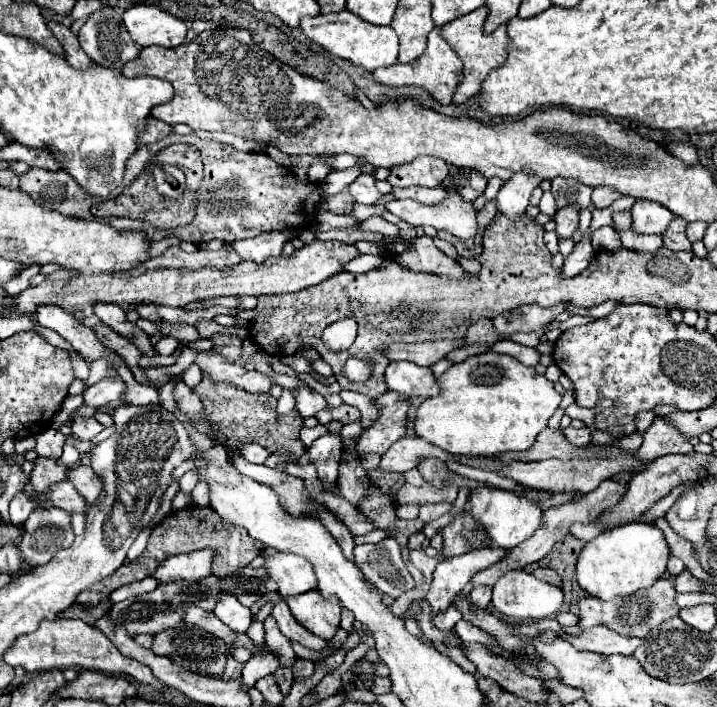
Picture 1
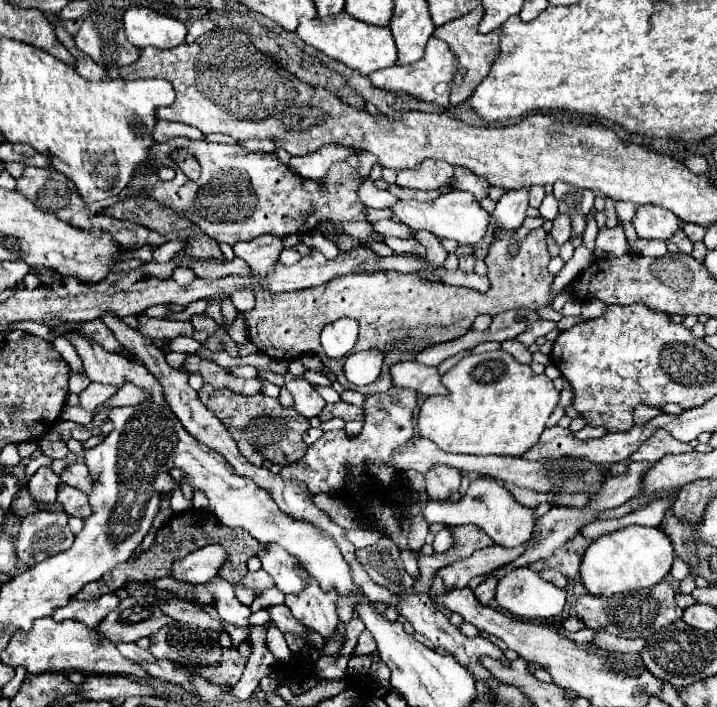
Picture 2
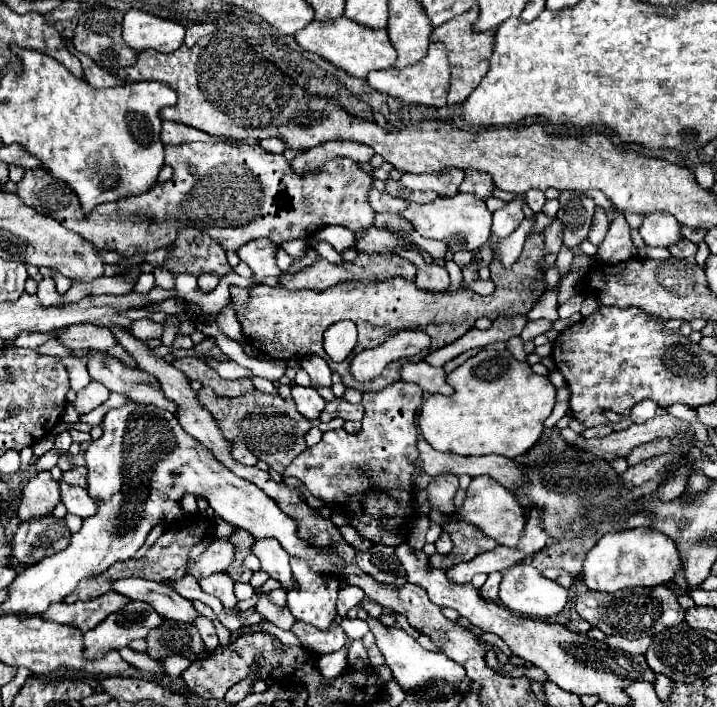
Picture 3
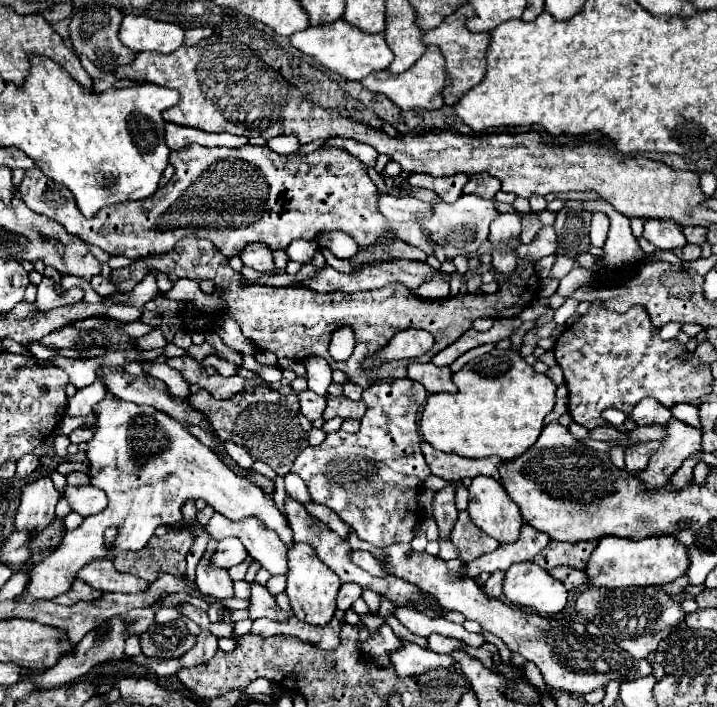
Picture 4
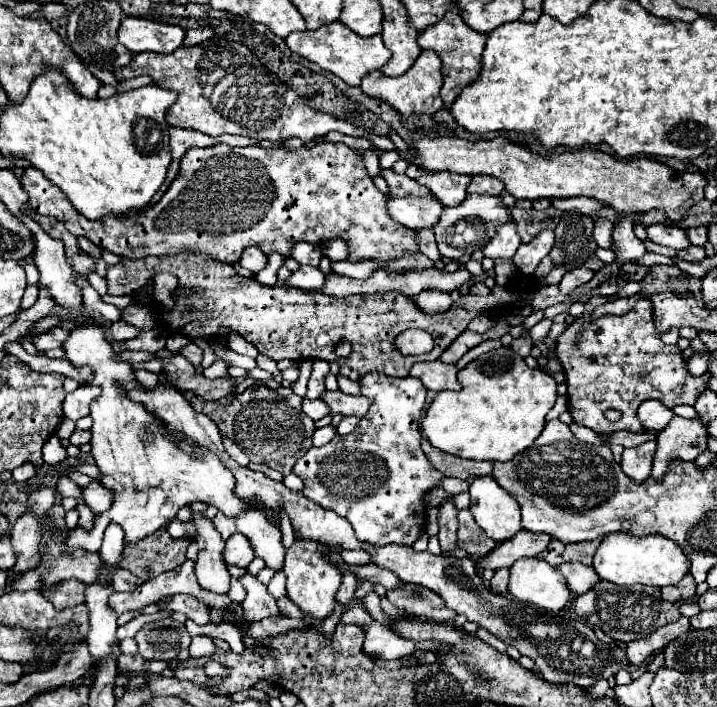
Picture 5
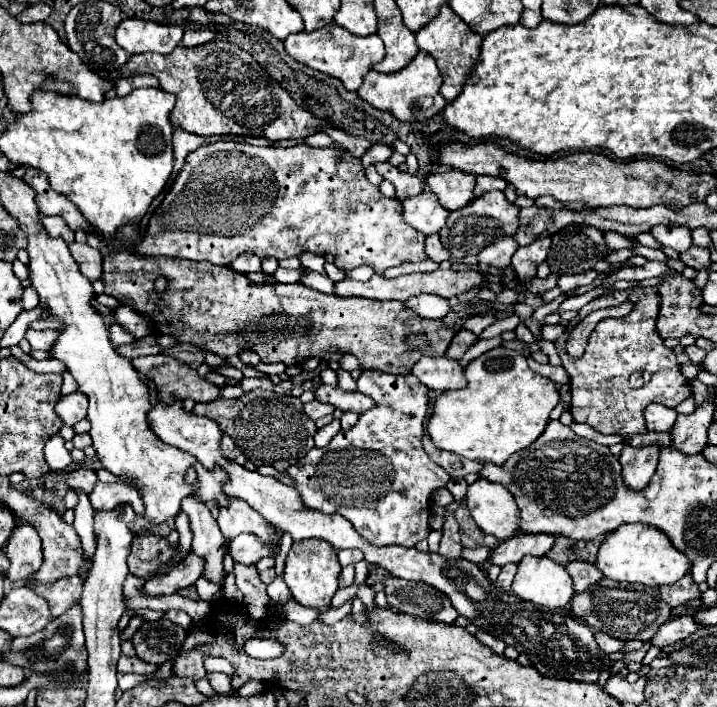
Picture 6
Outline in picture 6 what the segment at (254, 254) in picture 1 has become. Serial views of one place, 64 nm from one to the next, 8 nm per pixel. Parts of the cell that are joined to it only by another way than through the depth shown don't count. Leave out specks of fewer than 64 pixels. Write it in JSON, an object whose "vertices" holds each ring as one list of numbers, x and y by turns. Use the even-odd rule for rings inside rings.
{"vertices":[[244,252,240,254,236,260,232,260,228,264,232,270,240,272,240,274,252,274,252,272,260,272,260,258,250,254,250,252]]}

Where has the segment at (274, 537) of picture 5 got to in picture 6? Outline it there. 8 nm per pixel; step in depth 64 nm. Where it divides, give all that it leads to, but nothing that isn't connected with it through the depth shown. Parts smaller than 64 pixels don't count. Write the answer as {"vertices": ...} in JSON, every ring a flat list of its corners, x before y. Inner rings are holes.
{"vertices":[[230,498,228,506,220,508,218,526,226,540,232,540,232,534,238,532,252,532,260,540,266,540,272,534,272,526,240,498]]}

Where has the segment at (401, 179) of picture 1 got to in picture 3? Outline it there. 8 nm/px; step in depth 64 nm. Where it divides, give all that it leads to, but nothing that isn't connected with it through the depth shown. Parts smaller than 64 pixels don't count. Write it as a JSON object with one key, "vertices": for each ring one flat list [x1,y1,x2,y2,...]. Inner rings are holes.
{"vertices":[[450,170,442,174,404,174,402,184,408,190,434,190,440,196,454,196,464,182,462,170]]}

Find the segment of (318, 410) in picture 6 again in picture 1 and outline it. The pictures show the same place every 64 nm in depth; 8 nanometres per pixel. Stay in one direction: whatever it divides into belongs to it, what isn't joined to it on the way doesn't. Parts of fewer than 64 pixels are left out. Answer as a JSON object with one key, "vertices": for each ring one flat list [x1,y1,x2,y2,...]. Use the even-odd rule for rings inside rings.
{"vertices":[[300,384,300,386,296,386,294,390,296,390,296,410,298,410,304,418,314,416,318,410,322,410,322,408,328,406,326,400,324,400,324,396,322,396,320,392,312,390,312,388,306,386,306,384]]}

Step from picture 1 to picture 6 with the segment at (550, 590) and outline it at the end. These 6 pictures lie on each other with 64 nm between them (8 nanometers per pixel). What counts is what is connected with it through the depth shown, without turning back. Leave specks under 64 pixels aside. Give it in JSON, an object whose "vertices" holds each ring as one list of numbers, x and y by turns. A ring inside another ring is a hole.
{"vertices":[[524,556,518,564,512,592,518,598,548,610,566,608,576,594,568,570,548,556]]}

